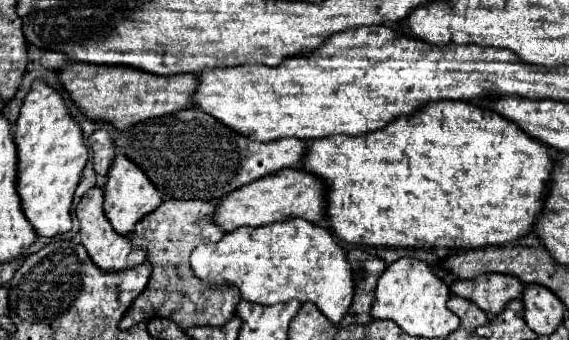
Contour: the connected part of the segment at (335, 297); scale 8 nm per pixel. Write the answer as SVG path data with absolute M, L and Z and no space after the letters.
M290 218L260 228L236 228L220 242L202 244L190 256L190 266L210 286L236 286L242 300L254 304L280 304L288 300L312 302L338 324L350 310L354 282L346 252L336 244L328 228L318 228L302 218Z

